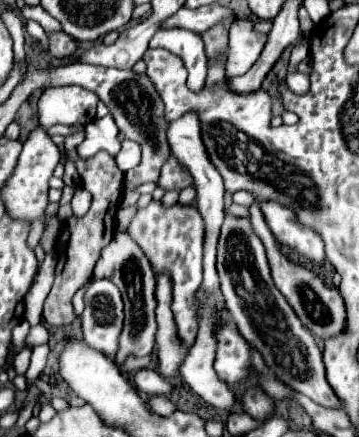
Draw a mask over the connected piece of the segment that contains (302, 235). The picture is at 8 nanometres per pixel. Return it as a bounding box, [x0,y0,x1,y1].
[262,201,324,263]

